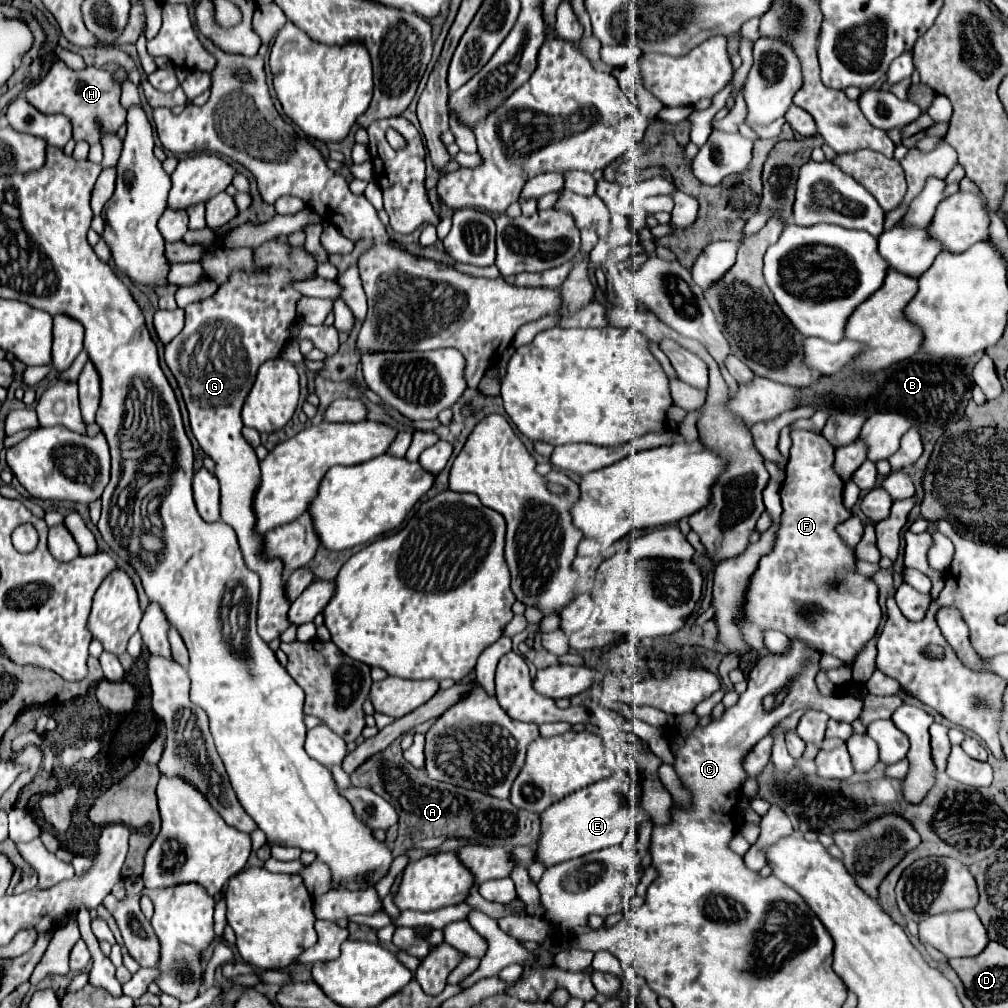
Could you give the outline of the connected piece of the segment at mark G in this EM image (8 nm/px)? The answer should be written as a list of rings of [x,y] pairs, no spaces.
[[[278,240],[264,242],[254,250],[254,270],[234,270],[230,278],[218,286],[218,290],[202,300],[186,306],[186,326],[184,330],[164,346],[164,360],[172,374],[178,380],[178,386],[182,390],[182,396],[186,400],[188,412],[190,412],[190,424],[192,432],[200,444],[200,448],[216,462],[214,476],[220,480],[220,514],[222,520],[234,528],[238,536],[238,544],[244,556],[246,566],[260,576],[260,604],[258,604],[258,634],[264,642],[270,642],[278,638],[288,626],[288,608],[290,600],[286,598],[286,576],[284,576],[284,564],[278,558],[266,558],[264,556],[264,536],[254,532],[256,526],[256,514],[254,514],[254,492],[260,486],[260,464],[256,458],[254,448],[244,440],[242,436],[242,418],[240,410],[242,404],[256,380],[258,368],[266,360],[274,360],[280,356],[282,346],[290,338],[290,328],[296,324],[296,304],[302,298],[298,290],[292,288],[294,282],[310,280],[316,276],[316,260],[306,254],[304,246],[290,246],[282,244]]]

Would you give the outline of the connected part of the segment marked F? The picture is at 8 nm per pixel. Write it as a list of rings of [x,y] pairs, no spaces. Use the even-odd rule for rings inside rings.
[[[792,430],[792,448],[790,460],[786,464],[786,480],[782,484],[782,518],[776,532],[774,546],[770,554],[764,554],[758,562],[756,572],[750,576],[750,584],[746,588],[746,604],[742,606],[742,634],[750,648],[764,650],[762,632],[772,628],[784,632],[788,638],[800,638],[810,646],[820,648],[820,652],[828,652],[838,656],[844,662],[852,662],[862,646],[874,636],[878,630],[882,610],[878,606],[878,588],[874,580],[866,576],[858,576],[854,572],[854,550],[844,544],[844,540],[836,534],[836,524],[848,520],[852,512],[842,504],[842,488],[844,482],[832,468],[834,464],[834,446],[822,436],[806,430]],[[838,580],[836,588],[830,588],[830,582]]]

